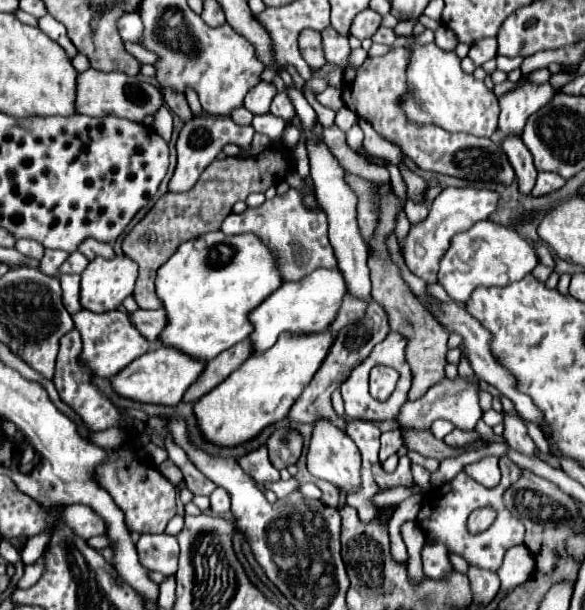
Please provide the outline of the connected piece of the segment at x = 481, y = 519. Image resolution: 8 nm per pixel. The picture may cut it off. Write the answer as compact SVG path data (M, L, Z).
M479 508L469 516L469 532L471 534L479 534L483 530L487 530L495 520L495 510L493 508Z

